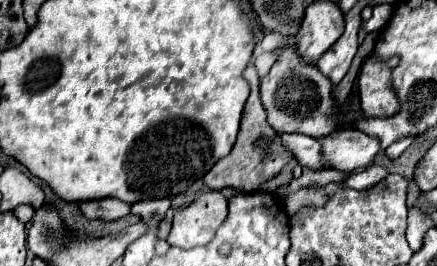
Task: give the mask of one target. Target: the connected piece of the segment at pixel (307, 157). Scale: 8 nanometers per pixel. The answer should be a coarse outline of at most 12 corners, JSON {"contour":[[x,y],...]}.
{"contour":[[279,134],[301,166],[327,170],[321,142],[303,134]]}

